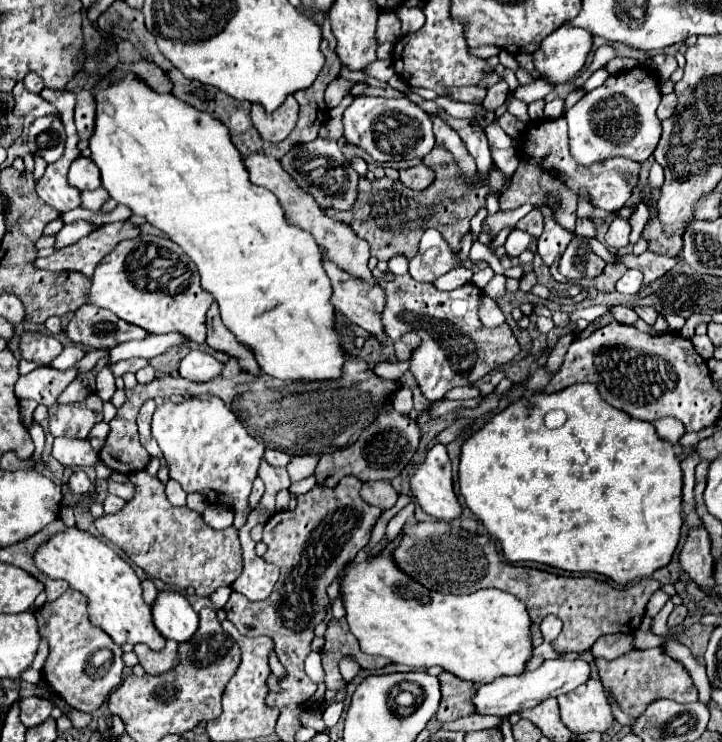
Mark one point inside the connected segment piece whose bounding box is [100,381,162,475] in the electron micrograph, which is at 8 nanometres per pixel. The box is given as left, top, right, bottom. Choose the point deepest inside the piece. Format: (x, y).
(122, 451)

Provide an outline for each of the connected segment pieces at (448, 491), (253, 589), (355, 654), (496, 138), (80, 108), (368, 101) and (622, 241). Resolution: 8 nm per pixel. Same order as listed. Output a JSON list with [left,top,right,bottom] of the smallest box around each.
[[410,443,462,521],[232,510,280,601],[320,619,390,691],[484,121,513,149],[74,89,96,139],[342,97,436,161],[606,217,630,249]]

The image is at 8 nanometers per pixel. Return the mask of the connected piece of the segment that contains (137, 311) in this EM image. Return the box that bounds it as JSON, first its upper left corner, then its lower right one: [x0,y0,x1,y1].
[88,235,214,345]

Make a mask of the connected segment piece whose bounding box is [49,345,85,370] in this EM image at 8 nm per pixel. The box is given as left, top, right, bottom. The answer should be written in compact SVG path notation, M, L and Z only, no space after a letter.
M69 346L64 348L62 353L49 366L54 369L65 370L80 361L84 356L85 351L80 346Z

